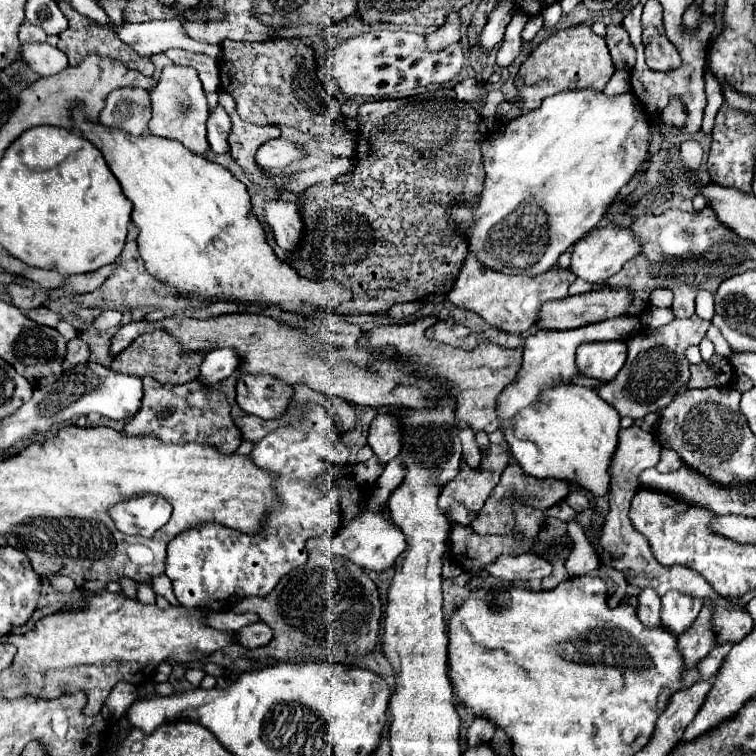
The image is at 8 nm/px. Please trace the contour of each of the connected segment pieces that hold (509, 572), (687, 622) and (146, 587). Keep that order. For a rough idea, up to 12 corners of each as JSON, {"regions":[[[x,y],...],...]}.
{"regions":[[[533,553],[501,555],[485,571],[505,581],[543,579],[551,563]],[[669,591],[661,623],[673,635],[693,625],[701,599]],[[140,583],[137,599],[154,604],[156,595],[152,585]]]}

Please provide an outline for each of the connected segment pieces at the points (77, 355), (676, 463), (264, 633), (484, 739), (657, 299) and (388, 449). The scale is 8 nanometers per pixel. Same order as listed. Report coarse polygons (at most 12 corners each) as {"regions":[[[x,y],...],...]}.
{"regions":[[[79,337],[67,343],[63,371],[85,363],[87,345]],[[671,449],[661,451],[657,469],[661,473],[677,471],[683,461]],[[261,621],[239,629],[235,643],[247,649],[263,647],[273,631]],[[475,719],[467,729],[467,747],[489,743],[495,725]],[[659,288],[651,293],[650,304],[670,307],[673,293]],[[379,413],[367,443],[381,465],[399,455],[399,423]]]}

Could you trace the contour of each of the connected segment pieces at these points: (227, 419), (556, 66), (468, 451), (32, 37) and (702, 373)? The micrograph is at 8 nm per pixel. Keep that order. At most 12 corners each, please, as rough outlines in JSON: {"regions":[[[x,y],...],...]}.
{"regions":[[[141,377],[127,437],[235,453],[241,433],[223,393],[199,381]],[[587,25],[555,31],[515,77],[521,107],[603,91],[615,69]],[[465,427],[459,433],[463,443],[463,461],[479,469],[481,451],[475,445],[473,431]],[[25,21],[19,29],[21,43],[45,41],[47,35],[39,27]],[[727,357],[691,365],[687,389],[725,387],[733,379]]]}

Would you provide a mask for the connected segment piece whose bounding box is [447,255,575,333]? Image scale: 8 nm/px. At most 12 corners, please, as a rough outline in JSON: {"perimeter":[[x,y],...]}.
{"perimeter":[[467,255],[447,299],[523,333],[575,275],[509,277]]}

